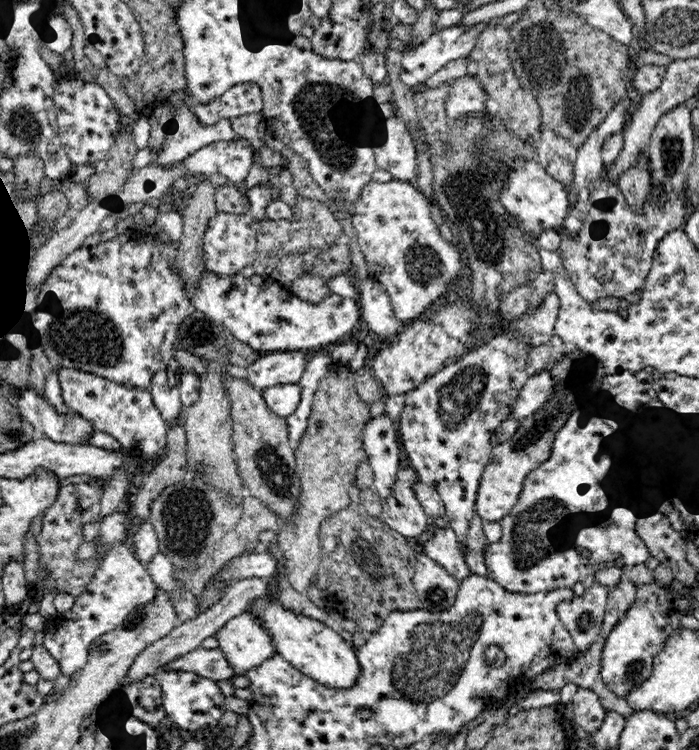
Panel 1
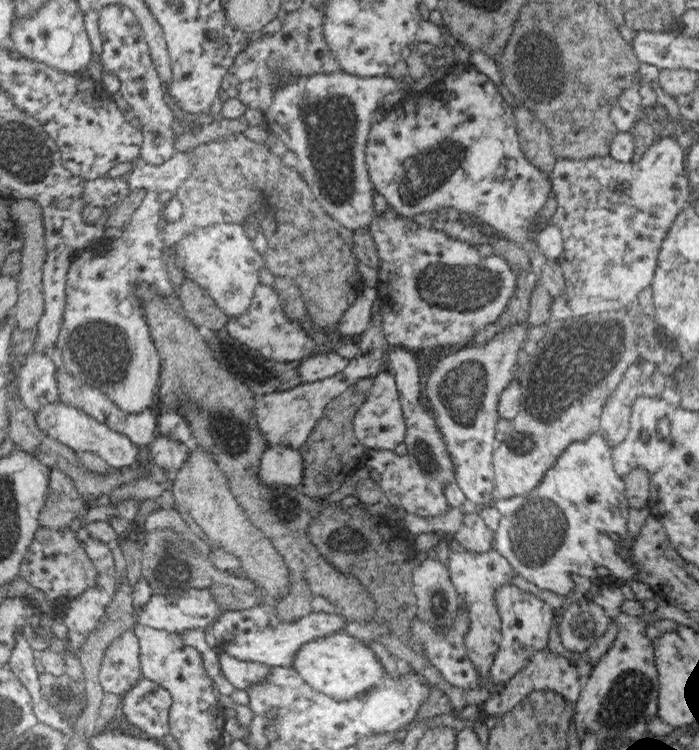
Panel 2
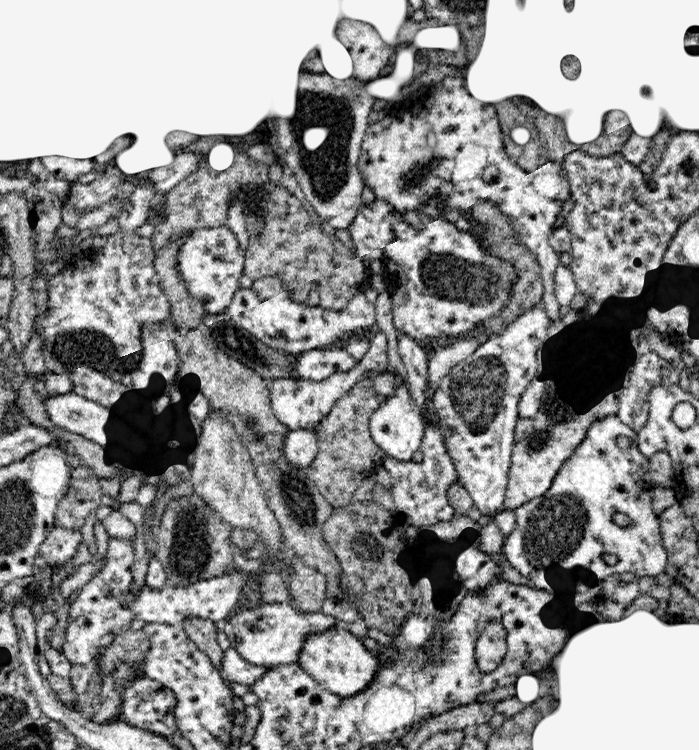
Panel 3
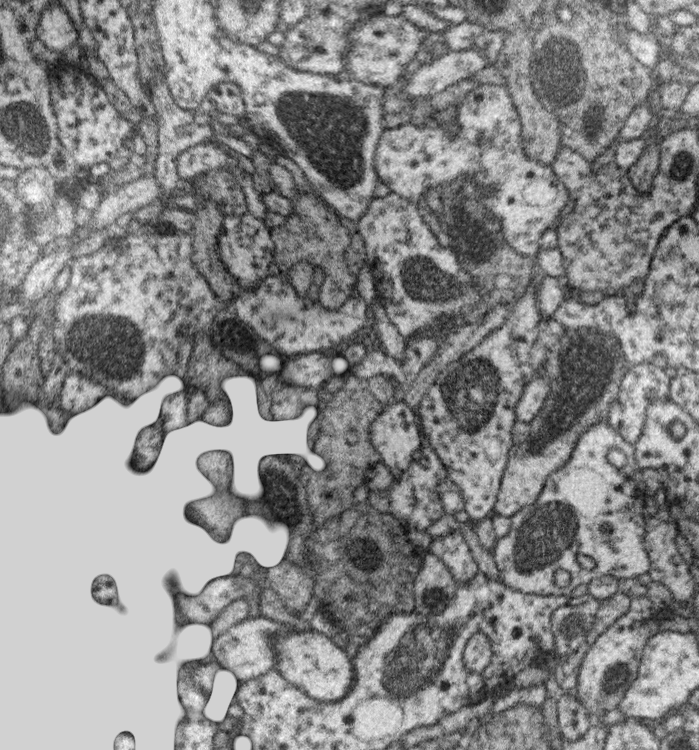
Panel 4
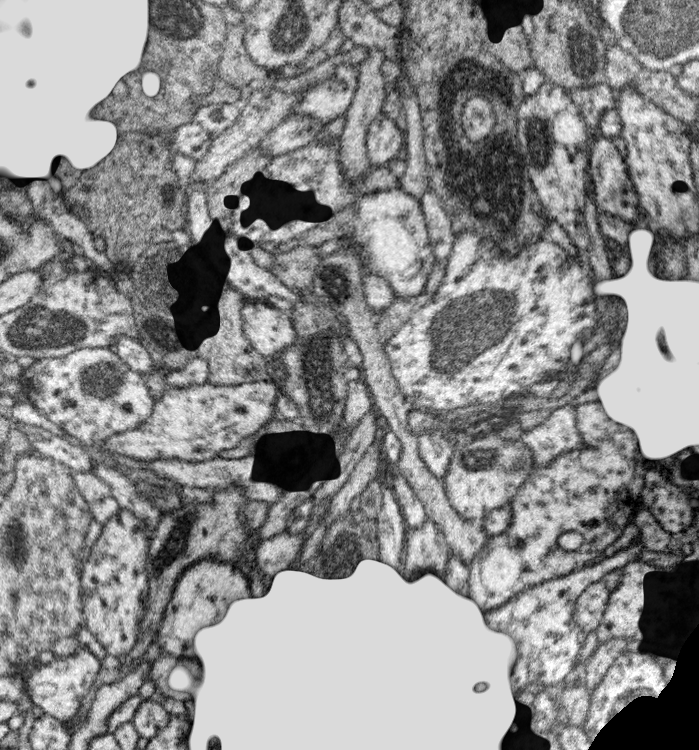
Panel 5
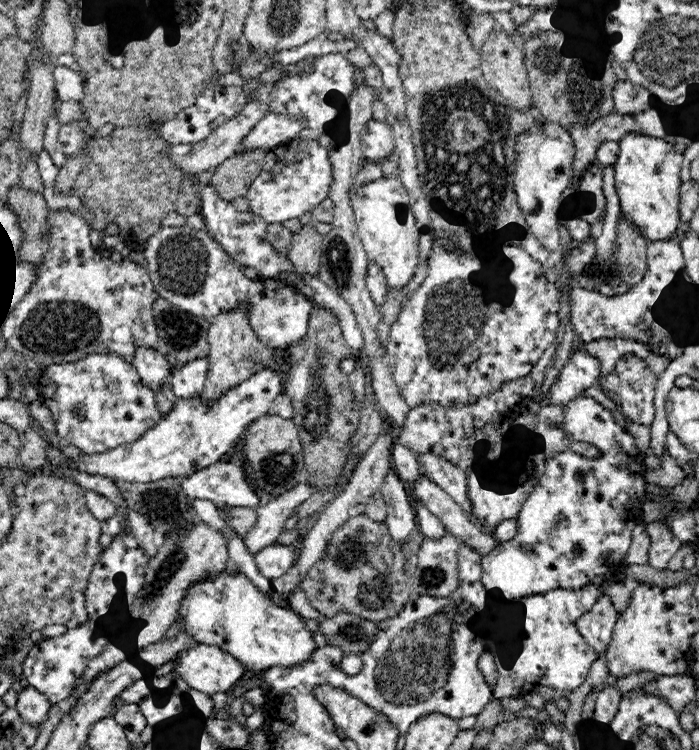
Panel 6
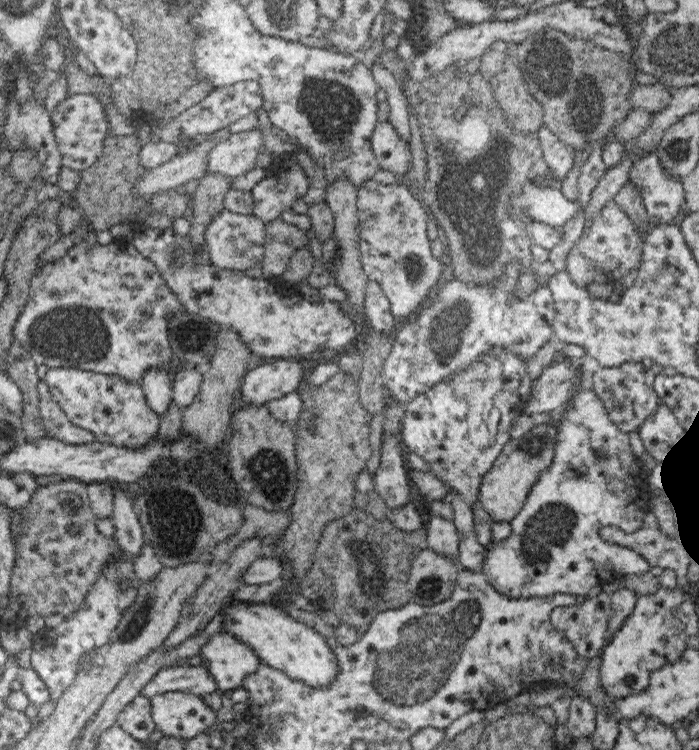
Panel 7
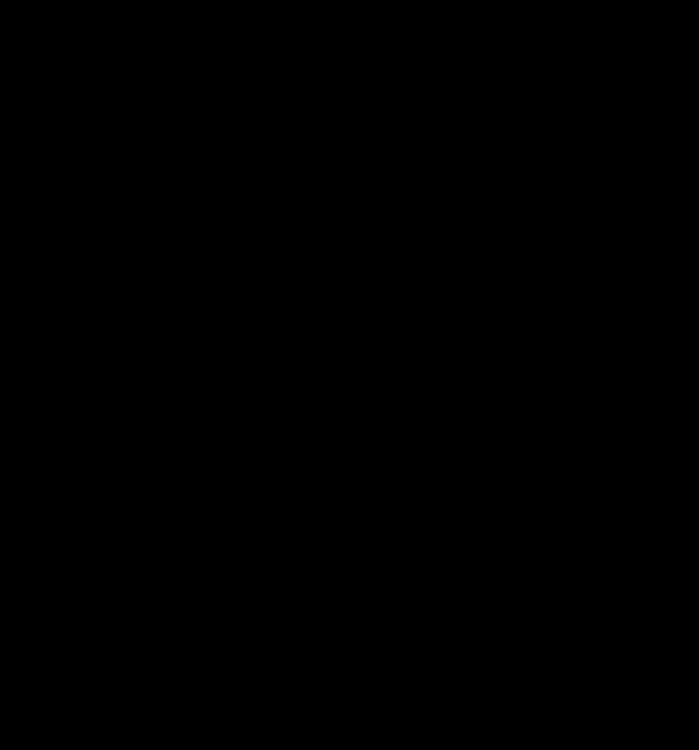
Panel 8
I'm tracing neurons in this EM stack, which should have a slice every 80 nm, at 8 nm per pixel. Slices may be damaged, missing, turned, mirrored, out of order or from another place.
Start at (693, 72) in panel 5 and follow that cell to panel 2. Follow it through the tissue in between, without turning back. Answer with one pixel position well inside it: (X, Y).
(614, 211)

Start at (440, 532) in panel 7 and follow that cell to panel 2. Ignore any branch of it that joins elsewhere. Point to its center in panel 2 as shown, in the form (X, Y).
(475, 575)

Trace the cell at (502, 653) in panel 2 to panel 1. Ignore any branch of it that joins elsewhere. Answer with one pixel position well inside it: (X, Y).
(429, 672)

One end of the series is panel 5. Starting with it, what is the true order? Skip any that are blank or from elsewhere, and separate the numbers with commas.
5, 6, 7, 1, 4, 3, 2

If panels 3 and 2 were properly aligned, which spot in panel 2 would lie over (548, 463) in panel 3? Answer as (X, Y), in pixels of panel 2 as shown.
(530, 466)

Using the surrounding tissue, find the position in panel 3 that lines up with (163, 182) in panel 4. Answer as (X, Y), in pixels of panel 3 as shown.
(144, 193)

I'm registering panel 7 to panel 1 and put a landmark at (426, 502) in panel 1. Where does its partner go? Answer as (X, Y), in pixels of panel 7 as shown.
(434, 497)

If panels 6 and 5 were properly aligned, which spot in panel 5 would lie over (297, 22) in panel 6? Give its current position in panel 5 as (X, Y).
(303, 31)

